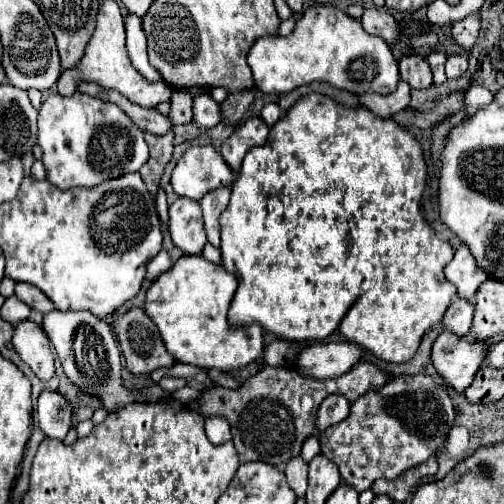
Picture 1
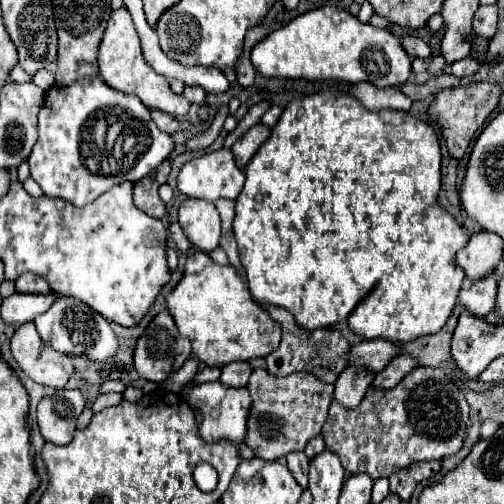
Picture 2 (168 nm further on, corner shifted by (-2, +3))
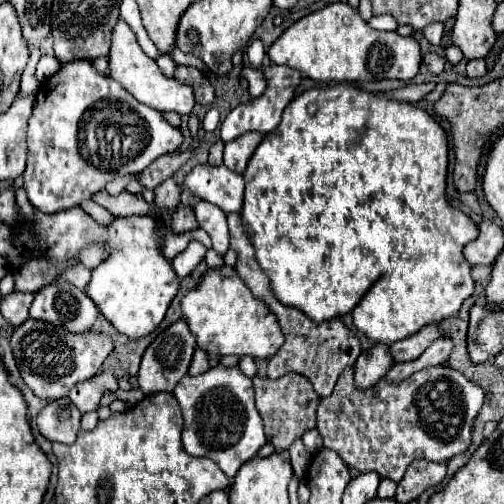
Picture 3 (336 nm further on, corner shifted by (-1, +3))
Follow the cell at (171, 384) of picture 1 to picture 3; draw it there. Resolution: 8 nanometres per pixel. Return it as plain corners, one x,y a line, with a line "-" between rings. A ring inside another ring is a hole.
196,348
188,374
190,374
190,376
198,376
198,374
206,372
208,368
210,368
210,364
208,364
208,354
206,354
206,352
202,352
200,348

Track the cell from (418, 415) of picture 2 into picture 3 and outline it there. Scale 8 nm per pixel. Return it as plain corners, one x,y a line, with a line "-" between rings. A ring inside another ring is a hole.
430,366
398,384
380,380
364,392
356,390
352,368
348,368
346,372
342,372
334,392
322,398
318,404
318,432
324,440
324,448
334,450
348,468
354,468
358,472
376,472
380,478
398,482
402,480
408,464
416,458
426,458
430,462
448,462
452,456
466,452
466,448
470,446
472,420
480,412
482,400
482,388
448,366

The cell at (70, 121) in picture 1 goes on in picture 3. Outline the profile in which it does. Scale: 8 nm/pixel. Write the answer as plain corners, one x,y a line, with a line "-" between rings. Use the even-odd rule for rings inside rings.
74,60
70,64
66,64
64,68
60,68
50,80
46,80
40,90
38,90
38,96
36,96
36,102
34,102
34,112
32,112
32,118
28,122
28,164
26,164
26,170
24,170
24,188
28,190
28,200
32,206
36,206
40,212
46,212
46,214
56,214
56,212
64,212
64,210
70,210
74,206
80,206
80,202
84,200
90,200
96,192
104,190
104,186
114,180
114,178
122,178
122,176
132,176
140,170
144,170
146,166
150,166
156,158
164,156
164,154
172,154
176,150
180,150
184,142
184,132
182,128
174,128
170,126
164,118
162,118
162,112
150,108
150,106
144,106
140,104
130,92
126,92
118,82
114,82
110,76
104,76
104,74
98,74
86,60
-
116,124
116,156
114,156
114,150
110,148
108,150
108,142
106,142
106,130
110,126

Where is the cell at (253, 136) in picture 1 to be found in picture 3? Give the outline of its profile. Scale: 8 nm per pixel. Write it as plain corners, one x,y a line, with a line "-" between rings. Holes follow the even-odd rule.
246,132
246,134
238,136
232,142
226,142
226,146
224,146
224,164
230,170
242,174
248,160
250,160
250,156
254,154
258,144
262,142
262,138
264,136
260,132

